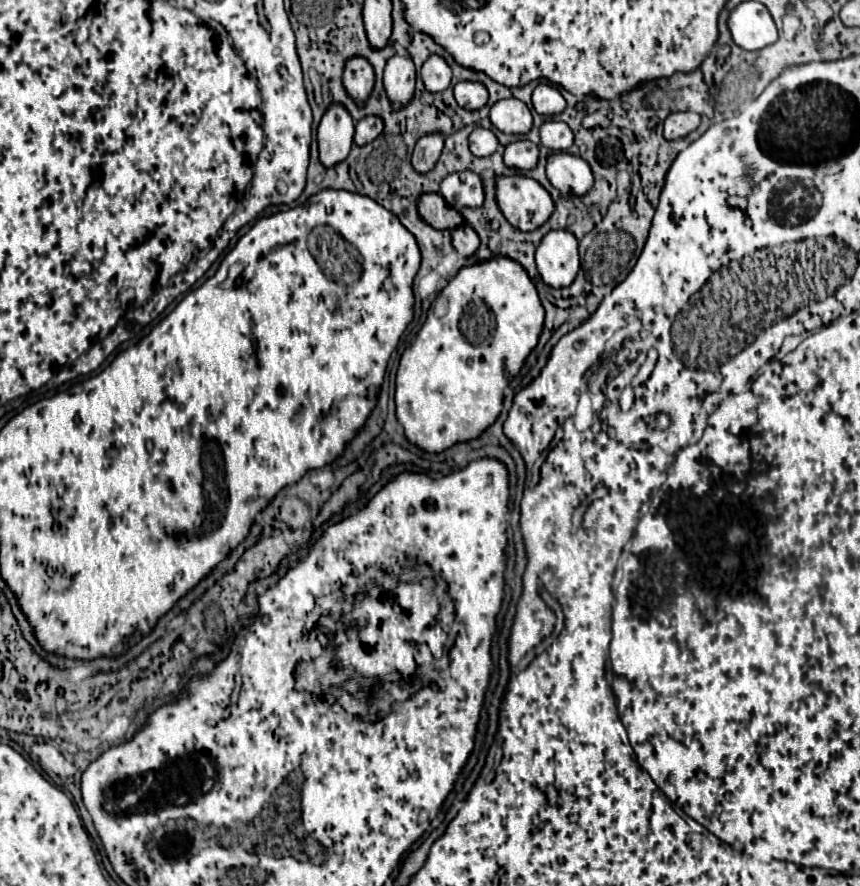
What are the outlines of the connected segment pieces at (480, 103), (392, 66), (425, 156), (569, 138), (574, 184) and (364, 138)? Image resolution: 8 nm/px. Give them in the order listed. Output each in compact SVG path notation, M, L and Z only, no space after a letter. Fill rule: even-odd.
M463 81L455 85L455 101L467 109L467 111L475 111L485 107L487 103L487 89L481 83L471 83L471 81Z
M391 57L383 75L385 93L393 109L403 109L413 101L415 93L415 65L411 57Z
M433 133L417 141L415 151L413 151L413 167L417 173L427 173L435 167L443 149L443 139L445 137L441 133Z
M545 121L541 125L541 143L553 151L567 151L573 145L573 131L563 121Z
M555 153L549 157L547 177L551 185L565 197L583 197L593 187L589 163L569 153Z
M365 117L365 119L361 119L361 121L357 123L353 141L355 141L355 145L359 145L359 147L361 147L361 145L367 145L367 143L371 143L381 131L383 131L383 121L381 121L379 117Z

